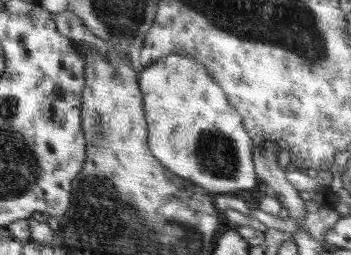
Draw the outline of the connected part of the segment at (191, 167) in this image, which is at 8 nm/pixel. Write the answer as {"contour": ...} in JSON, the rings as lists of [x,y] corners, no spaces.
{"contour":[[[170,53],[144,68],[138,80],[138,87],[148,125],[148,145],[152,155],[165,168],[214,193],[234,195],[237,191],[256,187],[260,180],[252,159],[252,138],[244,129],[240,113],[230,105],[222,87],[210,77],[204,65],[196,63],[192,57]]]}

